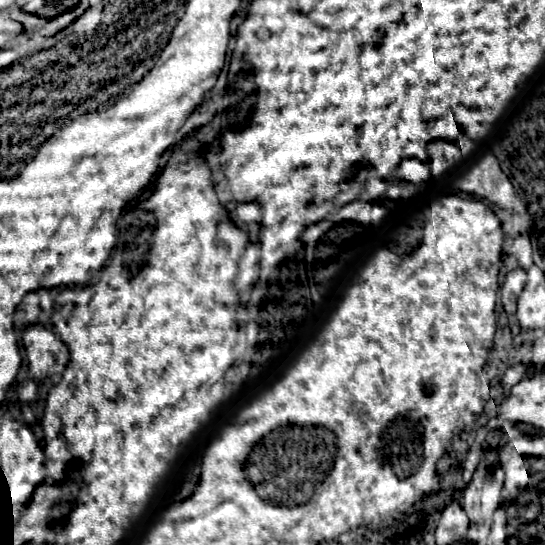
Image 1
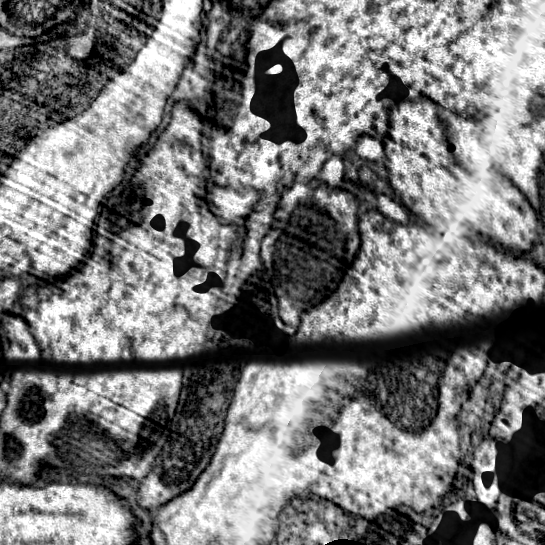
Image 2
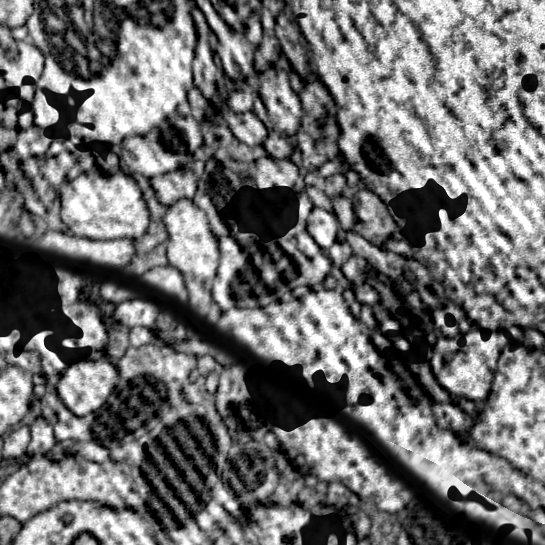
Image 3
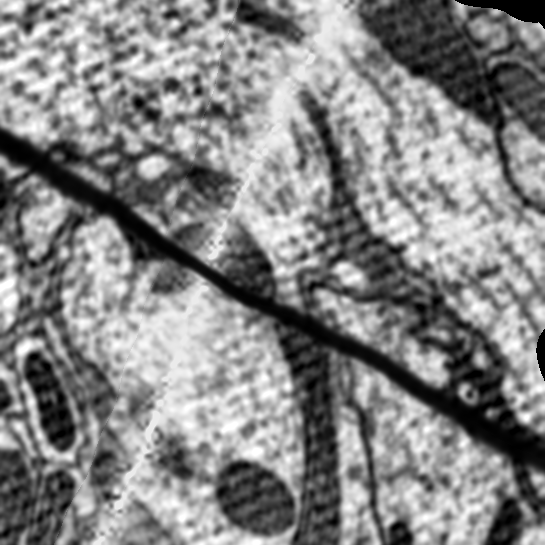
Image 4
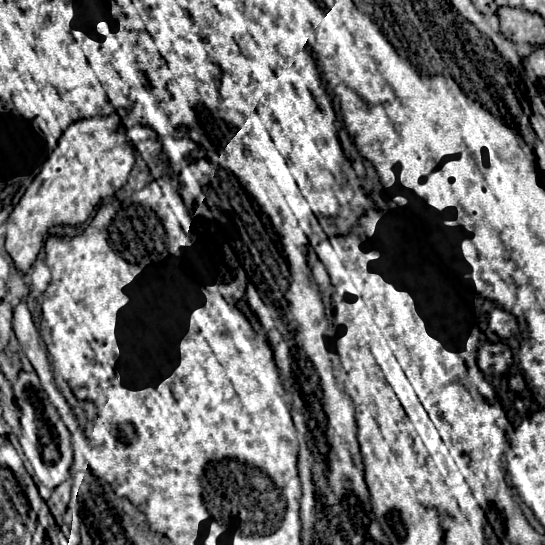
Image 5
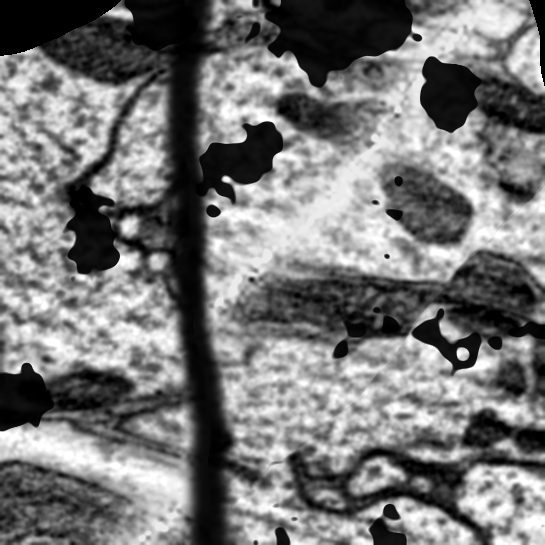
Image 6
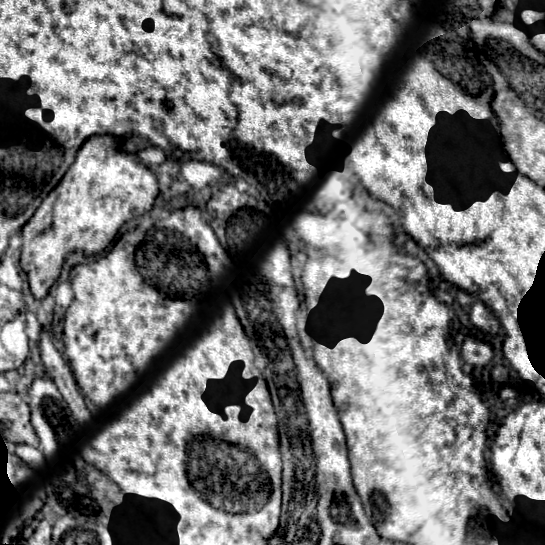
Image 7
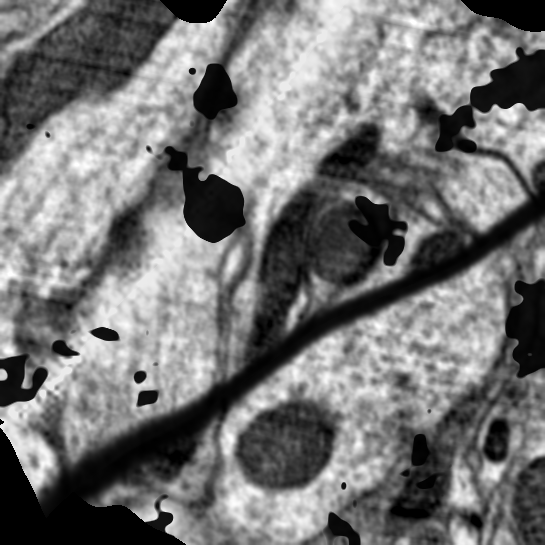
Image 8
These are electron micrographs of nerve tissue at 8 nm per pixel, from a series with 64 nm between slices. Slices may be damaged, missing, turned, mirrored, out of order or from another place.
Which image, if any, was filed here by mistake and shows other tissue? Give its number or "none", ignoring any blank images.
3

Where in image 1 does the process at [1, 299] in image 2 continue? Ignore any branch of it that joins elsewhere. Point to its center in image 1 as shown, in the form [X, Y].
[27, 312]

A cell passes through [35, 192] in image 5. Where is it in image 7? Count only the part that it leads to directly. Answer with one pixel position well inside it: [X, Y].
[106, 186]

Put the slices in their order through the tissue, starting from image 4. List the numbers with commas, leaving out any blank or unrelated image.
4, 7, 5, 8, 1, 6, 2

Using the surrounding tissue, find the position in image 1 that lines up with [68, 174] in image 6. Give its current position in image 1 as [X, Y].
[458, 93]

